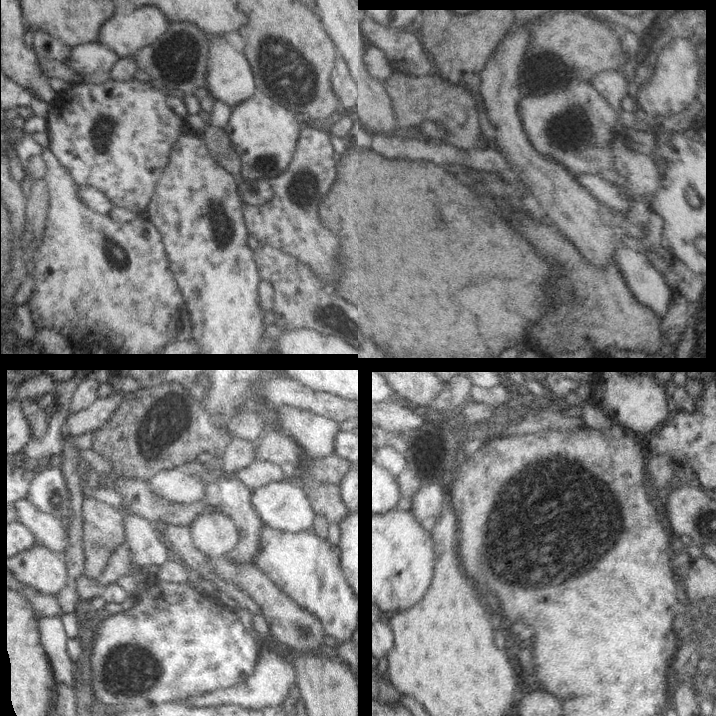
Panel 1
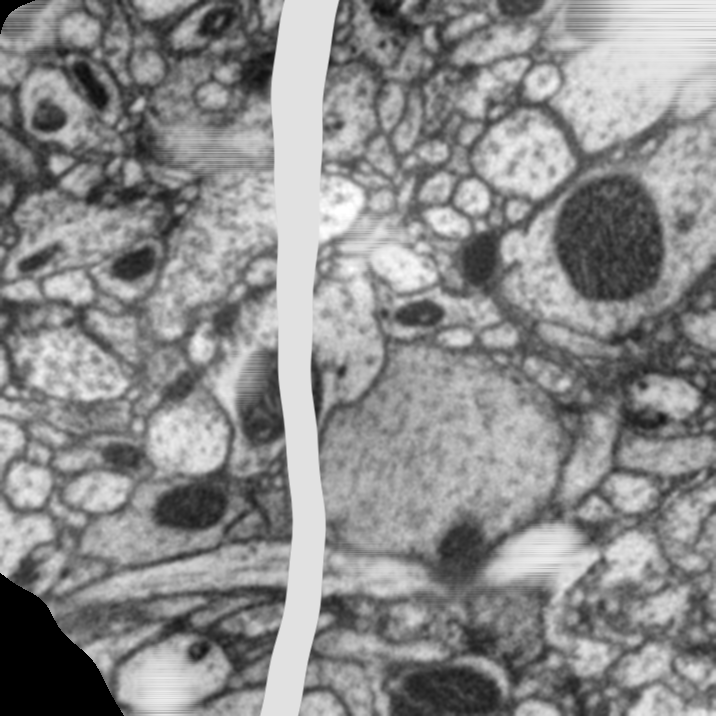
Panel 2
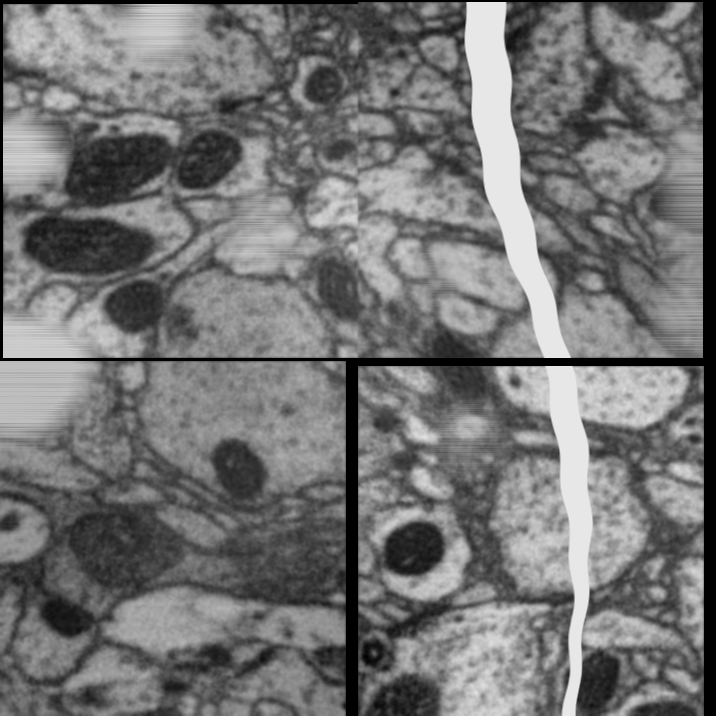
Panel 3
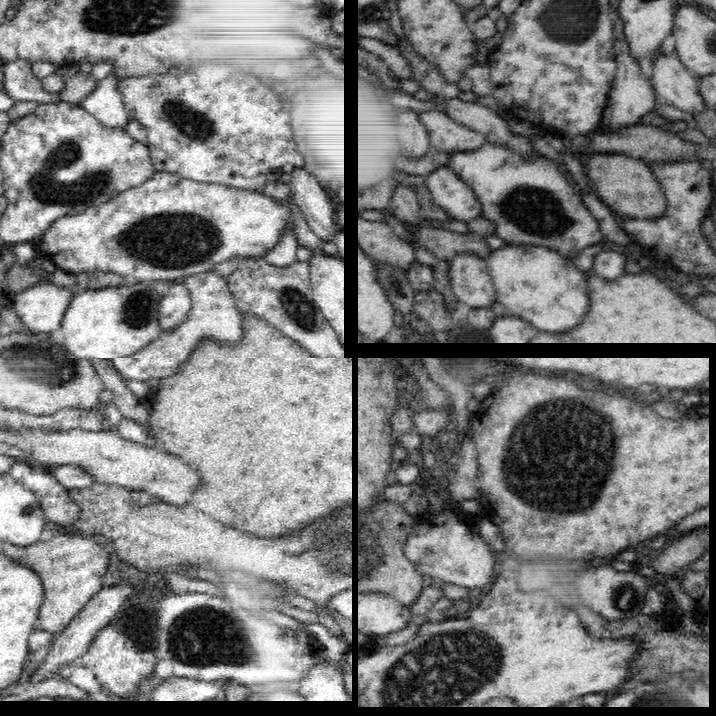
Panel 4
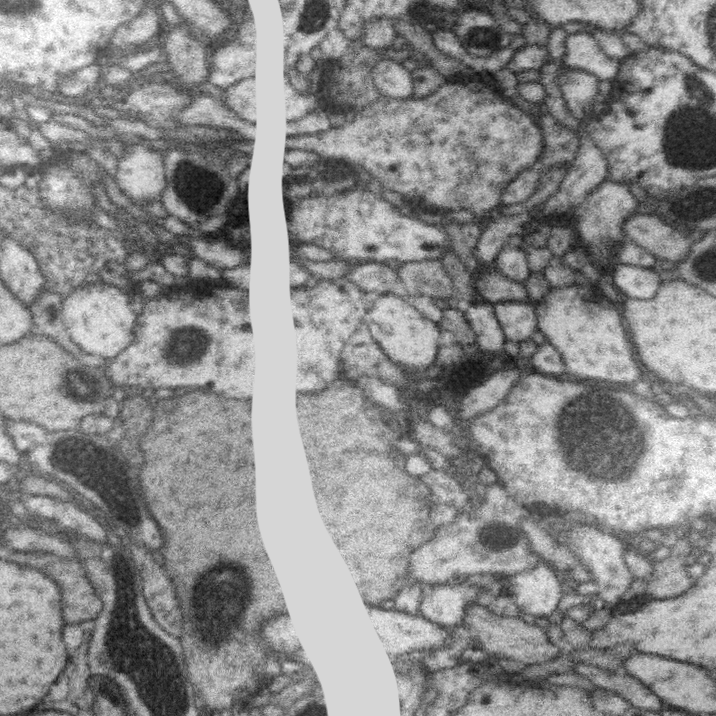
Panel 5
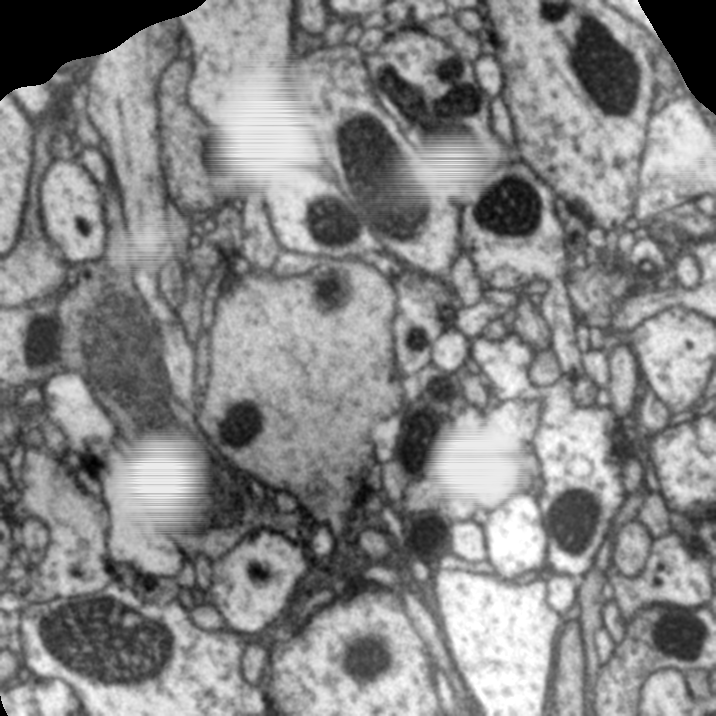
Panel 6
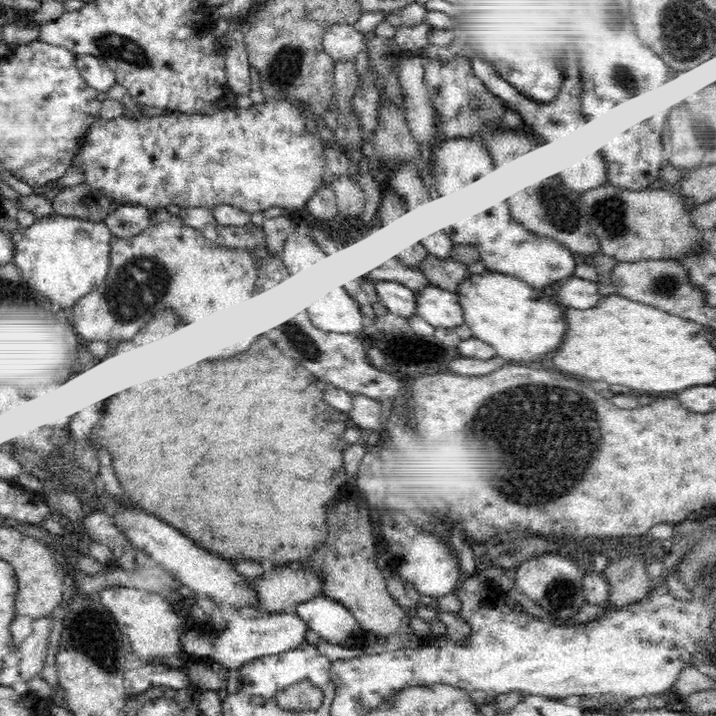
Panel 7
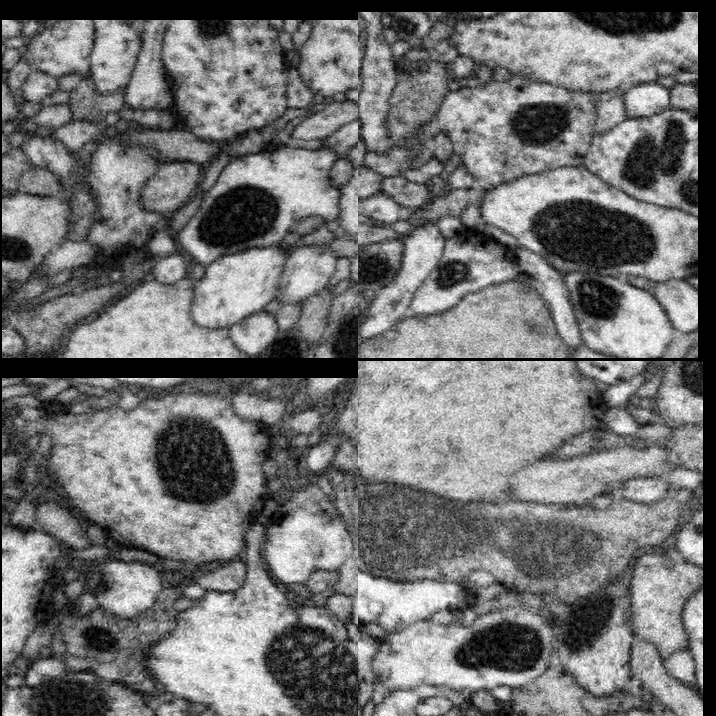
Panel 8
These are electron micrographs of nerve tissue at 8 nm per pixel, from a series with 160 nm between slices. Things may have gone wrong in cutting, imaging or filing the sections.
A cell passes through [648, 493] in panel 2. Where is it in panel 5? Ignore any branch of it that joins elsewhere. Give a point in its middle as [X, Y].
[446, 606]

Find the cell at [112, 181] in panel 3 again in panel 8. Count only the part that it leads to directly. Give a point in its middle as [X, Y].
[685, 160]

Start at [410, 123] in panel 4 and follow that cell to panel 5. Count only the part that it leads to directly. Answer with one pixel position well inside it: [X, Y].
[395, 81]

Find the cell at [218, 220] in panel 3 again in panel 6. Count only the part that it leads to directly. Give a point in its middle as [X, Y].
[463, 278]

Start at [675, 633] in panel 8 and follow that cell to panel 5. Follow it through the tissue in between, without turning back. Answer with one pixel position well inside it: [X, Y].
[79, 602]

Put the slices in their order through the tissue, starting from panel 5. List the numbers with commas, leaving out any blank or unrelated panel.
5, 2, 7, 1, 4, 8, 6, 3

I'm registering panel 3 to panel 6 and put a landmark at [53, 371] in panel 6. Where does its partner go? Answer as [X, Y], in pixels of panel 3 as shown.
[102, 627]

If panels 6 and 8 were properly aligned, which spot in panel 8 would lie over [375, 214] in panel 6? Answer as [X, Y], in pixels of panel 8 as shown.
[582, 257]

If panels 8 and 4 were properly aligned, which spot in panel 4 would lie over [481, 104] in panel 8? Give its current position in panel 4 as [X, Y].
[261, 115]

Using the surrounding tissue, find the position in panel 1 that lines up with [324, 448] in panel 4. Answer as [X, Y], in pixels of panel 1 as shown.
[445, 303]

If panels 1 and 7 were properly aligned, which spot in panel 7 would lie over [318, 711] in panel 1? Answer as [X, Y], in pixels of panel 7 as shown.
[629, 202]

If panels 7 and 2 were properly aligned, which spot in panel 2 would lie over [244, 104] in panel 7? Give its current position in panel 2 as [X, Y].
[199, 191]

